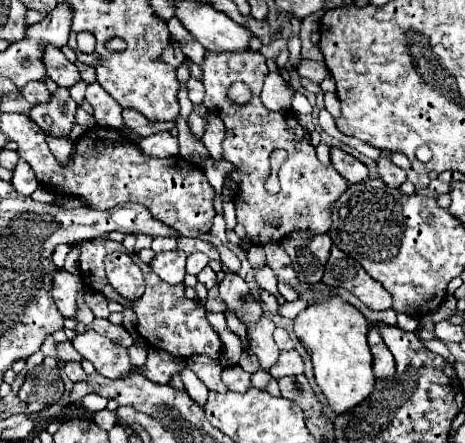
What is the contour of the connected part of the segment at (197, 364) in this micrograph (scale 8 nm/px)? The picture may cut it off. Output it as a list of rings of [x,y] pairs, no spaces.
[[[192,356],[192,358],[186,360],[186,364],[188,364],[188,368],[190,368],[192,372],[198,374],[198,378],[206,384],[208,390],[220,392],[220,394],[224,394],[224,392],[228,390],[228,388],[222,384],[222,380],[220,380],[222,366],[220,366],[218,360],[210,360],[208,356]]]

